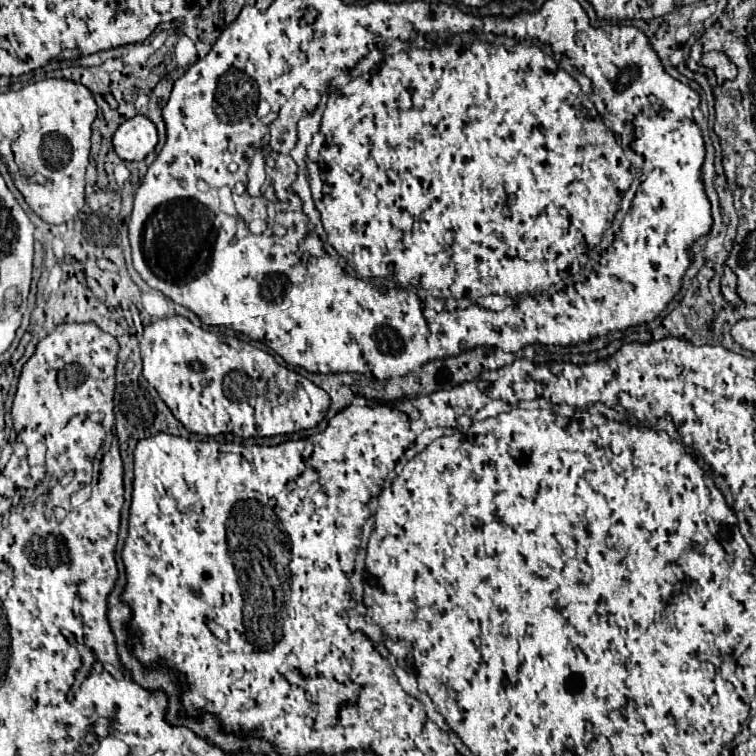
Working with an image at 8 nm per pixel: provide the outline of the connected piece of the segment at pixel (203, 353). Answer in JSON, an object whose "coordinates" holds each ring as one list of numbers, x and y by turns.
{"coordinates":[[175,315,169,319,161,319,145,327,141,339,141,359,143,359,143,375,151,387,159,393,159,397,167,403,175,419,183,423,183,427,197,435,219,435,233,433,239,437,273,437,273,435,289,435,299,429,315,427,329,407,329,395,311,383,309,379,297,375,295,371,279,365,269,353,243,345,241,351,229,347,221,341,217,333,205,331,203,327,195,327,189,319]]}

